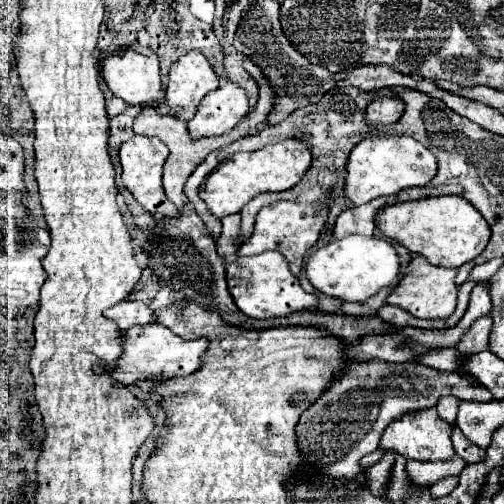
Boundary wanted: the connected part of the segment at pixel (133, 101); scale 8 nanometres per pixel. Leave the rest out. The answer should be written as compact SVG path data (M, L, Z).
M131 44L121 52L115 52L113 56L107 56L103 60L103 78L109 86L109 90L125 100L131 106L153 106L159 108L165 104L165 90L161 82L161 70L159 70L159 58L153 50L141 46L141 44Z

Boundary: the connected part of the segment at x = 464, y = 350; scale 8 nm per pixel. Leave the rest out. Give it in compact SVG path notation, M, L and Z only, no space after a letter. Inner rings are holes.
M483 316L479 318L471 328L469 332L465 334L457 344L456 349L462 356L471 356L471 354L477 354L485 348L489 348L489 332L491 332L491 318L489 316Z

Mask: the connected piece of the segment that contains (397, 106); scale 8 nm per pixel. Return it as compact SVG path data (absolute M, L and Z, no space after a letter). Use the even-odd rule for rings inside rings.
M377 98L365 110L365 124L367 126L391 126L395 124L405 106L399 98Z

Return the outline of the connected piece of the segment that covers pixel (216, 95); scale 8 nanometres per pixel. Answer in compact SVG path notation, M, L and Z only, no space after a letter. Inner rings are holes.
M223 80L221 86L209 92L193 120L189 120L189 132L193 138L225 134L249 112L249 96L245 88L231 80Z

